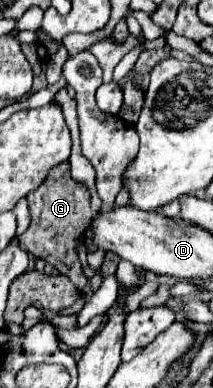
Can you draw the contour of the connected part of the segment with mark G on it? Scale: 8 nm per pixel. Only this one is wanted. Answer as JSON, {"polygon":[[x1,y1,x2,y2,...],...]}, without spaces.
{"polygon":[[65,161,49,173,45,183,39,189,35,189,27,197,27,201,29,201,29,209,31,209,33,219,31,219,29,229,19,237,19,243,31,255,51,263,61,275,67,275,73,281,73,285,77,285,77,289,83,289,87,279,81,271,81,263,79,263,77,251,75,251,75,243,77,243,79,235,93,221,93,211,89,207,87,189,81,183,71,179,69,163]]}

